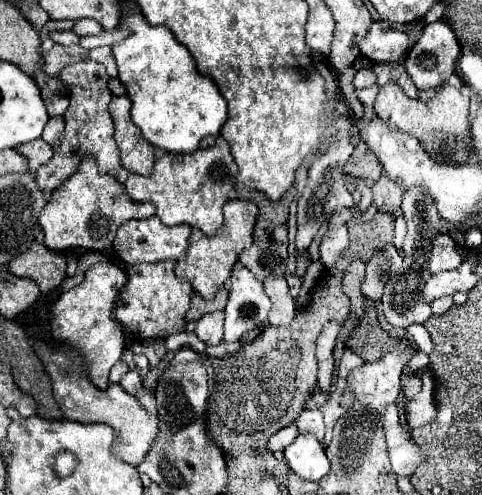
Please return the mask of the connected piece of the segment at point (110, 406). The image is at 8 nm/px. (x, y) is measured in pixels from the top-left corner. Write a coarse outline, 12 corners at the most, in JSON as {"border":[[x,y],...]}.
{"border":[[38,345],[70,421],[118,433],[116,457],[138,467],[160,433],[120,385],[96,389],[78,351]]}

